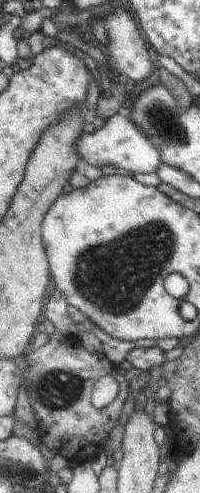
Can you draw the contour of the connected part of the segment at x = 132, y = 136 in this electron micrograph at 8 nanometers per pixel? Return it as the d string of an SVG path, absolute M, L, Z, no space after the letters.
M121 108L106 120L104 127L95 129L92 133L85 133L80 138L80 155L84 157L86 166L101 167L115 166L129 174L155 173L156 168L163 163L161 152L155 144L137 128L131 120L127 108Z

